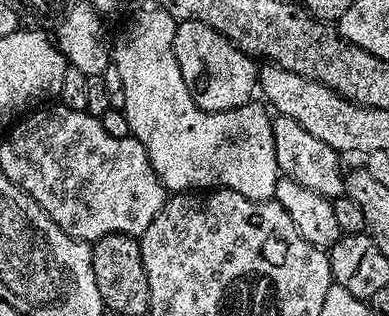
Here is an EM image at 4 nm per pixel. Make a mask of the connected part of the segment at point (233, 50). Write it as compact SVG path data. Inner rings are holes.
M181 20L176 25L172 45L174 58L178 58L178 70L182 70L182 82L186 82L186 90L190 90L190 98L194 98L197 108L225 112L253 99L258 88L257 61L218 34L218 30L206 26L206 22Z

